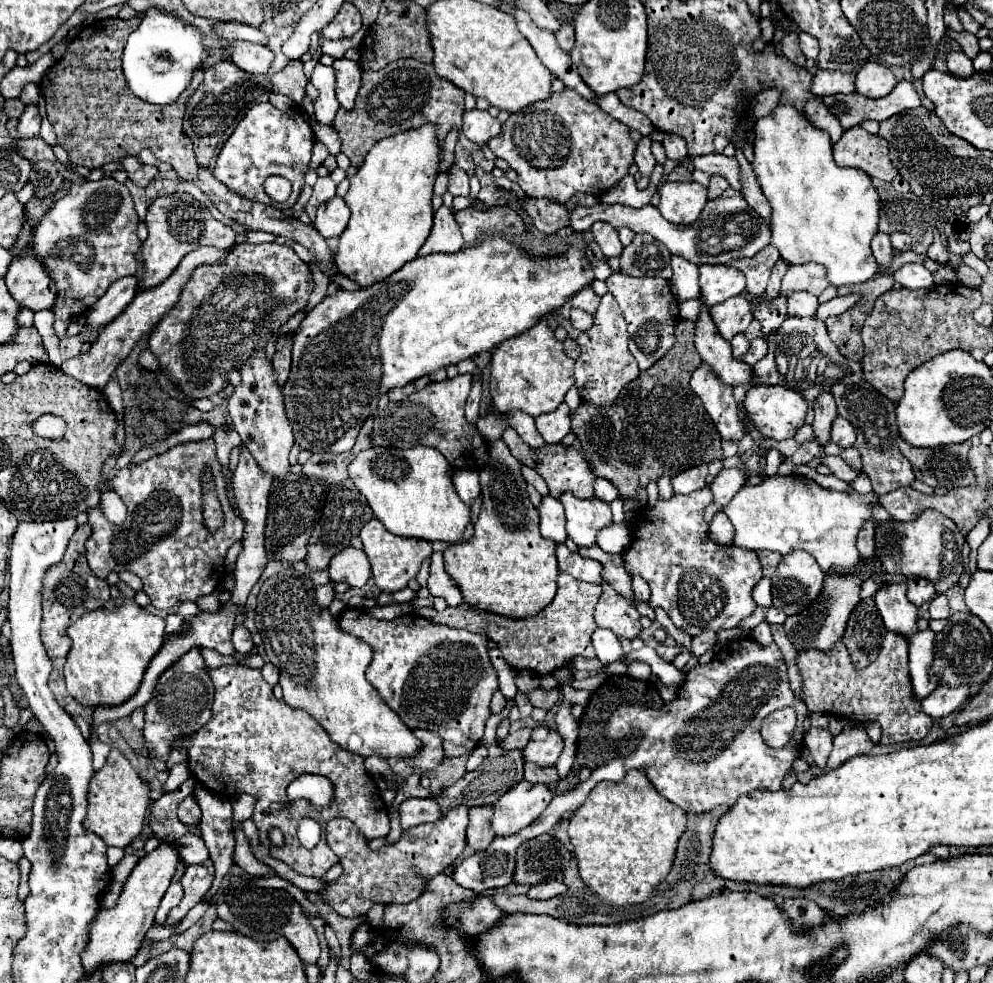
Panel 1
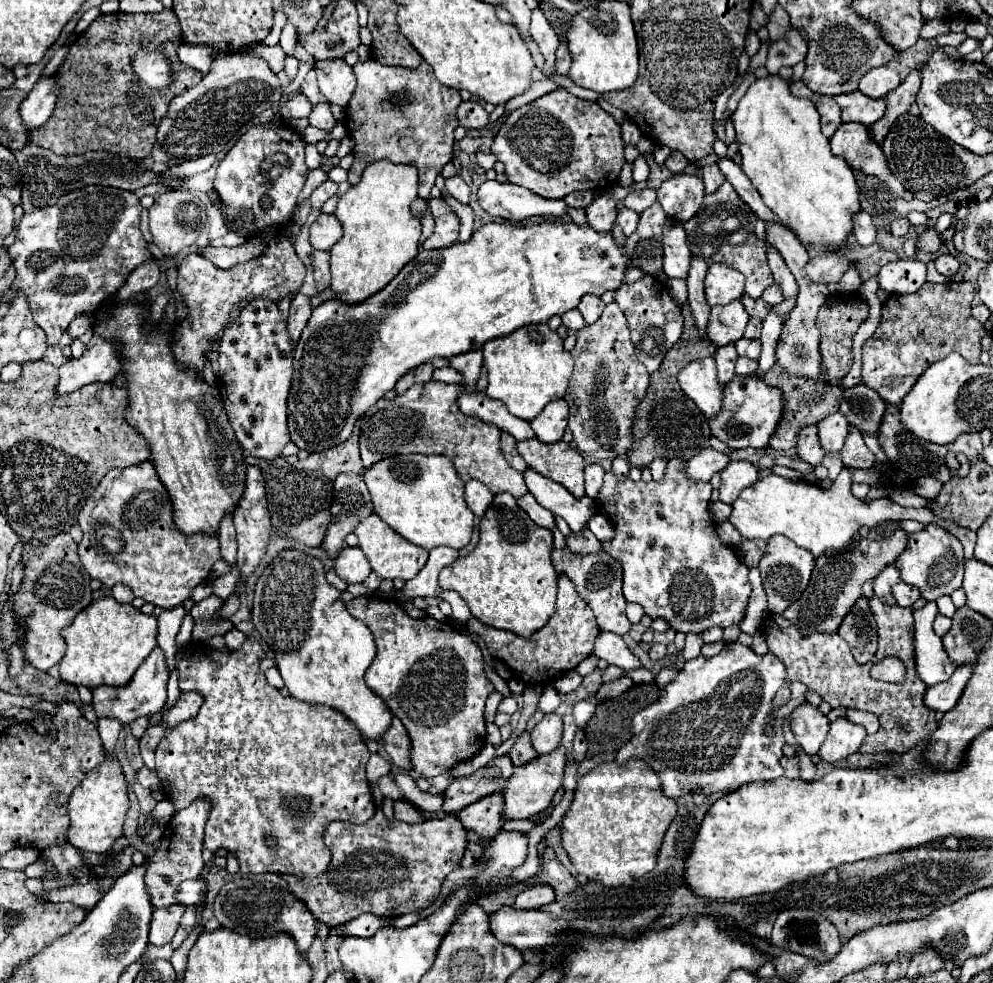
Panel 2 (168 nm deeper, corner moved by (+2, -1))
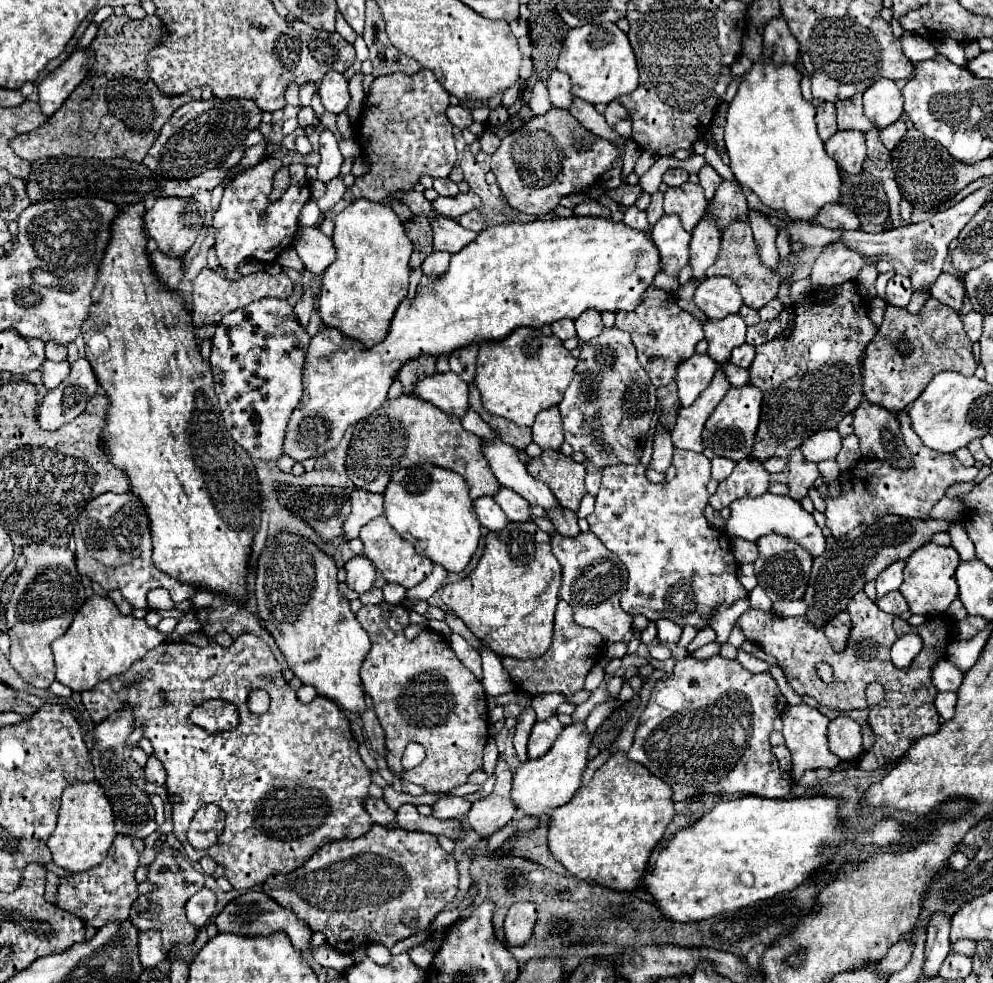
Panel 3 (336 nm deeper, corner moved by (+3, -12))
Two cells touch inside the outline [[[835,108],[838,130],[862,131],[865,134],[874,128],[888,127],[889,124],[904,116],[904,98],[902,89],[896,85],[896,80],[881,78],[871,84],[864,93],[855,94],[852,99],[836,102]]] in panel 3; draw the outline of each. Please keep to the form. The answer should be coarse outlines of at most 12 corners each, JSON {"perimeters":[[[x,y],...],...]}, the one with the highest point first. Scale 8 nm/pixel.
{"perimeters":[[[881,78],[862,93],[866,117],[882,129],[904,116],[902,89]],[[862,94],[836,102],[838,130],[876,128],[865,115]]]}

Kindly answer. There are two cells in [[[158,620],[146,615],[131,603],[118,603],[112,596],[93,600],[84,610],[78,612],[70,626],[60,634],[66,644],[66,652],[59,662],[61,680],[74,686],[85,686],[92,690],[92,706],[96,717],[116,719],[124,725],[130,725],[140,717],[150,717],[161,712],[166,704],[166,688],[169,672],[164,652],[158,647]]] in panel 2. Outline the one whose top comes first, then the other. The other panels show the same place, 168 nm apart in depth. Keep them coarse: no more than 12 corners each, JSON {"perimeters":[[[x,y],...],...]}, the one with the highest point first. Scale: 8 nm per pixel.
{"perimeters":[[[112,596],[60,634],[61,680],[124,686],[158,647],[158,620]],[[154,648],[124,686],[93,688],[96,717],[130,725],[161,712],[169,672]]]}

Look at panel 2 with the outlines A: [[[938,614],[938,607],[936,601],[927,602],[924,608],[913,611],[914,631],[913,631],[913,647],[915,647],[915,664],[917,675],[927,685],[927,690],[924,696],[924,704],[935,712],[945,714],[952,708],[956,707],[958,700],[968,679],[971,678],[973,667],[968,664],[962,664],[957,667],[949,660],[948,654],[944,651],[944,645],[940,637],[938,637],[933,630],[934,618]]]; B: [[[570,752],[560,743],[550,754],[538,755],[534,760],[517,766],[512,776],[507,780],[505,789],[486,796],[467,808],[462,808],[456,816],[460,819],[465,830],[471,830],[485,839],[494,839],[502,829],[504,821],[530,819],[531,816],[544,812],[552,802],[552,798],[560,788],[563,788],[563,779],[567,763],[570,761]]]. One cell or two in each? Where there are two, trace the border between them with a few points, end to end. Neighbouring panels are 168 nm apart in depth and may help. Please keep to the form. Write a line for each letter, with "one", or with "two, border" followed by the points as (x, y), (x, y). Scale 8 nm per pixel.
A: two, border (956, 666), (952, 675), (943, 681), (927, 687)
B: two, border (503, 790), (503, 806), (503, 821)

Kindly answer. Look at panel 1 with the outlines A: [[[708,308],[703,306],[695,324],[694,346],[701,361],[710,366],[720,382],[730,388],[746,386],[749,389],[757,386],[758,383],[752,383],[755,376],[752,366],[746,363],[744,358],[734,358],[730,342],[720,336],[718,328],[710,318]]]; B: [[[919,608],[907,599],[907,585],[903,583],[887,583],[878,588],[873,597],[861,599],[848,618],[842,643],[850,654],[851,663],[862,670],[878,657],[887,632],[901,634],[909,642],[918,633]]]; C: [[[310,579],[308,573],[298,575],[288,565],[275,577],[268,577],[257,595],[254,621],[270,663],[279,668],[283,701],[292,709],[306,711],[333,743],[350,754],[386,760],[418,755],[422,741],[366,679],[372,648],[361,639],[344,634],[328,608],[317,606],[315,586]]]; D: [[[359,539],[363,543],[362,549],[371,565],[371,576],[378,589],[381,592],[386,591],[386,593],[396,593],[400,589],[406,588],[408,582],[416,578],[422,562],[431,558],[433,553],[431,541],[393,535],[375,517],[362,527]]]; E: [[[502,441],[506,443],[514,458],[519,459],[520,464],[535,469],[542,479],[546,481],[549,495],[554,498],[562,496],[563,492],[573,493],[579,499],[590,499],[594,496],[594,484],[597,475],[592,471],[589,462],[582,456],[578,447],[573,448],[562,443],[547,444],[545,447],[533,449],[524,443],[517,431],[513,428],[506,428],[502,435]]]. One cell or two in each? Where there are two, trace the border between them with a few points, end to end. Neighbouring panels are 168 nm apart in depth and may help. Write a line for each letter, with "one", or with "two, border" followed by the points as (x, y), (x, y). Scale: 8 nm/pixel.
A: one
B: two, border (873, 597), (874, 604), (887, 631)
C: one
D: one
E: one

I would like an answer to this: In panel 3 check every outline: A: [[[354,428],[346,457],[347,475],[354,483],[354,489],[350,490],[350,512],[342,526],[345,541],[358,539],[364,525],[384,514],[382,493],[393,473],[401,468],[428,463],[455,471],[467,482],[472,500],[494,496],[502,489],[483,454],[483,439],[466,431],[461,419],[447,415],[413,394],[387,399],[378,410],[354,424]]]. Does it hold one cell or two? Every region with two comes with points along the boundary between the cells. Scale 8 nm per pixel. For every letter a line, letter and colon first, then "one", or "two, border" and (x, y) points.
A: two, border (354, 488), (358, 487), (381, 494)

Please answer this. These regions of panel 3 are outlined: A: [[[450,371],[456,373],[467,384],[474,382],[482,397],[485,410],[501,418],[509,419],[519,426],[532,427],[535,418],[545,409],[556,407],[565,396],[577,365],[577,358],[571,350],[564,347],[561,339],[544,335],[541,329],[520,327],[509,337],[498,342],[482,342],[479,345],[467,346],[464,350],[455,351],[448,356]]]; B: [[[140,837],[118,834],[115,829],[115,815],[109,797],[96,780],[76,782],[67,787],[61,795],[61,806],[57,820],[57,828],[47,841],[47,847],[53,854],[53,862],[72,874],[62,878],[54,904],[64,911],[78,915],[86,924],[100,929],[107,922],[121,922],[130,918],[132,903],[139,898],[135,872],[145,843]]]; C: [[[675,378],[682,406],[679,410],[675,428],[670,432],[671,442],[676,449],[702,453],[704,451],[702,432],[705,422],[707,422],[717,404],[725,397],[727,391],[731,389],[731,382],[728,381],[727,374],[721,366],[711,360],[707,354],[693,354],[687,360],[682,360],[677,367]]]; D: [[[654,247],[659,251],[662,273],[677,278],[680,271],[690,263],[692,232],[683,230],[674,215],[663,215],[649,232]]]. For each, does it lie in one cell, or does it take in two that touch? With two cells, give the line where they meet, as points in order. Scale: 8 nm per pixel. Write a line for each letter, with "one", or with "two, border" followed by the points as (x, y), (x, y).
A: two, border (479, 345), (475, 360), (474, 381)
B: two, border (117, 833), (112, 839), (106, 856), (99, 864), (86, 870), (72, 873)
C: two, border (720, 367), (715, 371), (702, 393), (689, 405), (682, 406)
D: one

